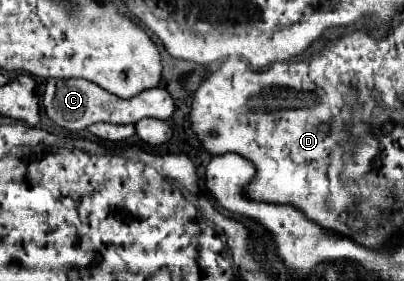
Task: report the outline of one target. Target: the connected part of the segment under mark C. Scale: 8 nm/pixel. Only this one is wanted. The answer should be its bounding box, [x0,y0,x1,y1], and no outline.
[43,77,175,131]

